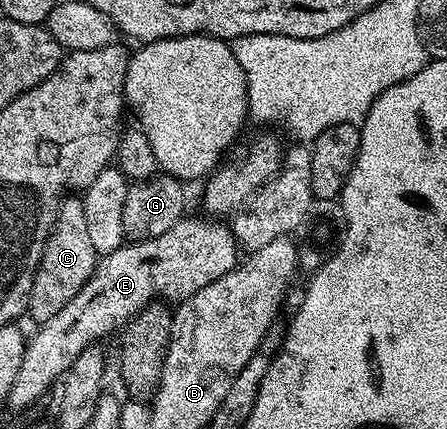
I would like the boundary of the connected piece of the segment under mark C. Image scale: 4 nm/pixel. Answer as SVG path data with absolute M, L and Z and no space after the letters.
M68 195L59 204L59 213L51 227L41 262L35 271L33 286L29 290L26 315L40 325L64 309L65 304L89 282L97 263L93 242L89 239L89 229L85 223L85 206L78 195Z

